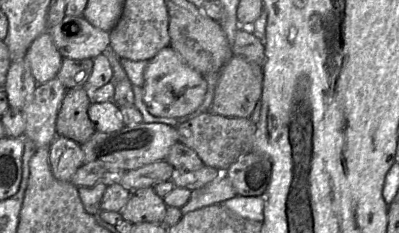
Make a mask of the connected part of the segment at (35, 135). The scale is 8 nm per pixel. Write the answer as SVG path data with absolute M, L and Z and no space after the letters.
M57 76L39 84L32 102L22 109L26 123L25 136L37 147L50 146L58 136L57 117L66 91Z

